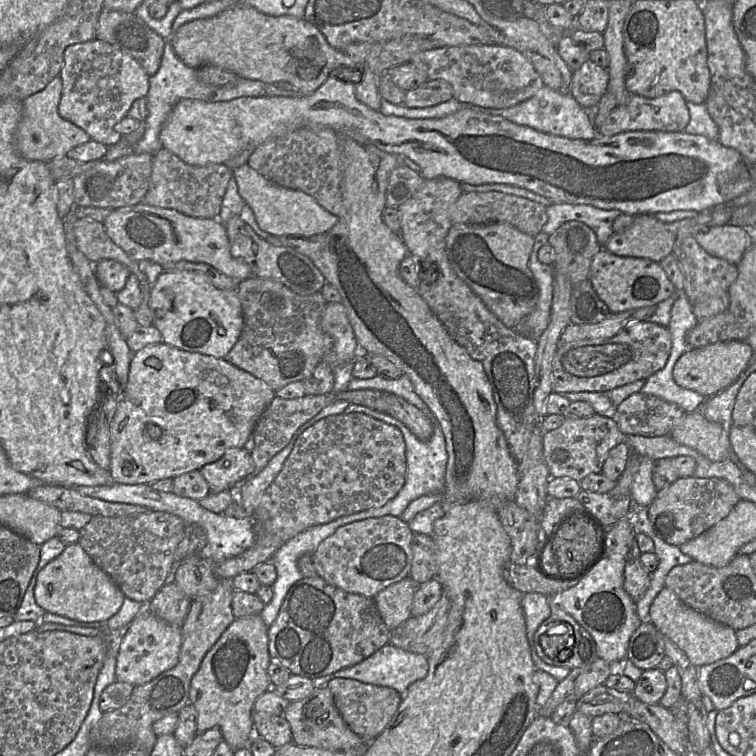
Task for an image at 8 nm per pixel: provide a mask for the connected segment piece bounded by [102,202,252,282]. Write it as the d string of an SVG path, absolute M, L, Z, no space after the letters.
M141 202L113 209L102 223L111 240L136 261L150 260L160 265L179 261L205 263L237 282L252 276L249 265L232 256L226 223L219 219L192 217Z

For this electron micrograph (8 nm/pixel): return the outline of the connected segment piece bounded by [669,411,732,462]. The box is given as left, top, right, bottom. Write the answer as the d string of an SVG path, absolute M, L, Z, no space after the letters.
M698 411L685 413L669 435L714 462L730 459L732 454L729 433Z

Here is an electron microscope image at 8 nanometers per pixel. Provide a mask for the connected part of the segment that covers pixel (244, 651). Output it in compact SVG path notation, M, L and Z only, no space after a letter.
M255 614L236 618L207 652L191 680L190 702L196 710L198 734L212 728L218 728L221 731L223 741L227 742L233 750L246 747L255 736L252 720L254 703L260 695L271 688L267 673L270 662L268 627L261 616Z

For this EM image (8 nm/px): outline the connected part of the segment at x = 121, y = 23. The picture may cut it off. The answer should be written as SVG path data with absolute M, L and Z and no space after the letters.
M103 8L96 39L119 48L136 59L149 76L161 65L167 40L151 29L135 12Z

